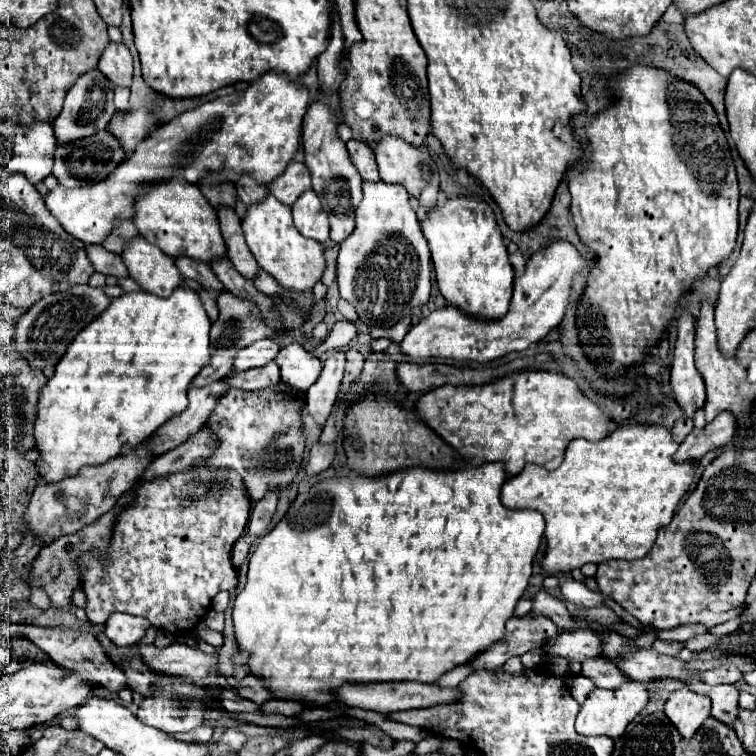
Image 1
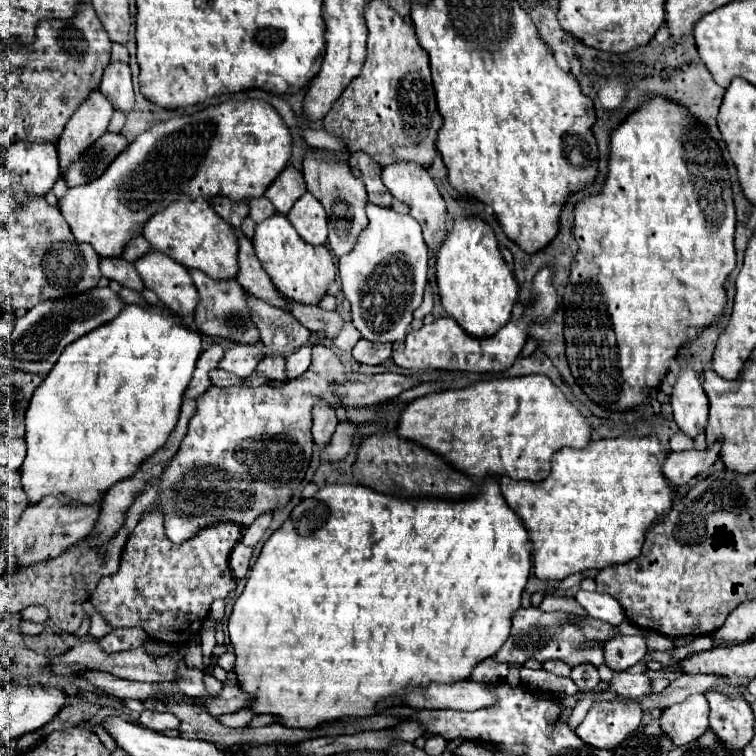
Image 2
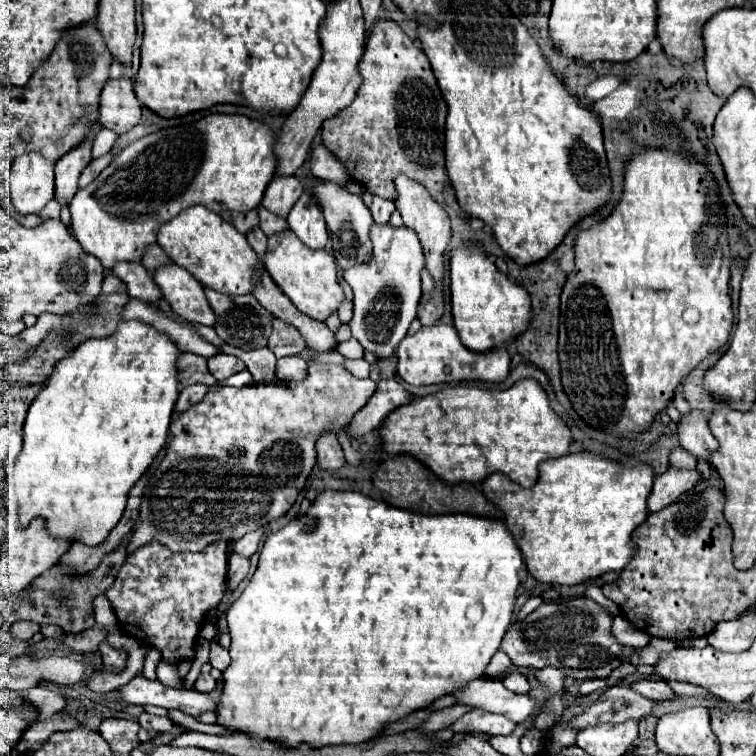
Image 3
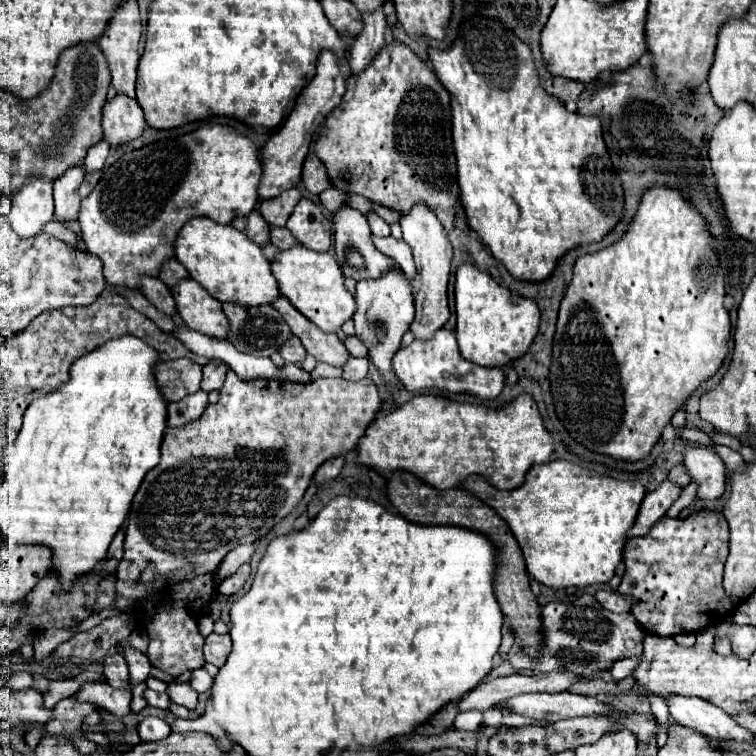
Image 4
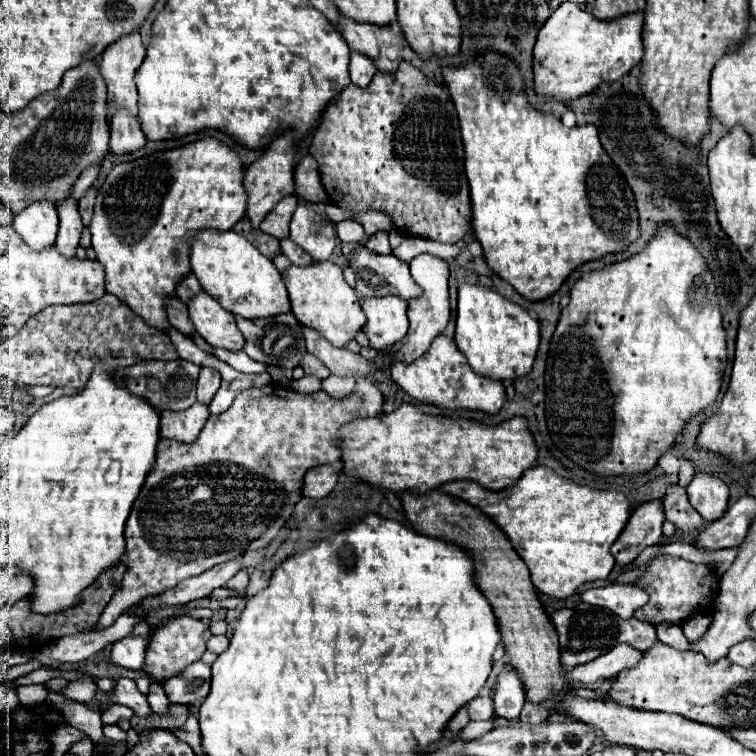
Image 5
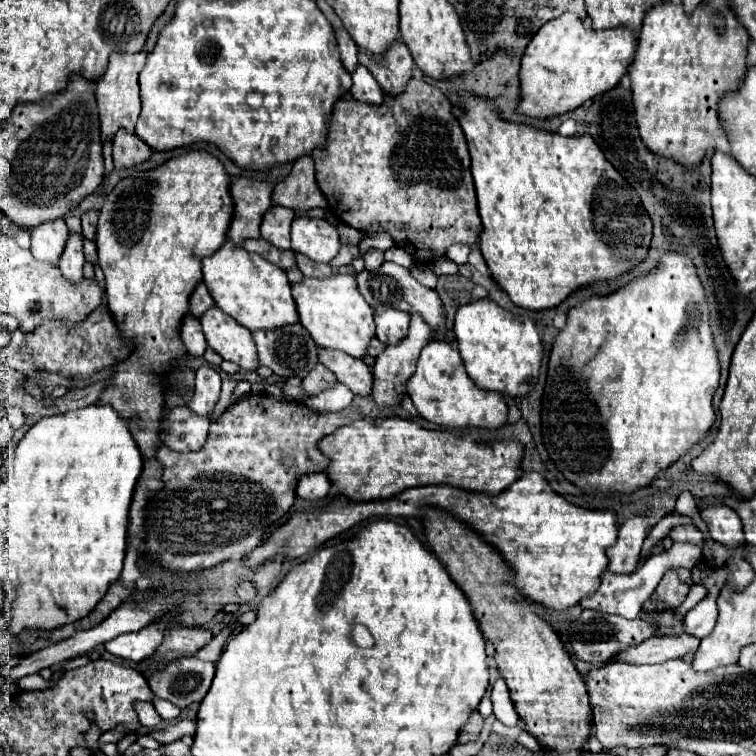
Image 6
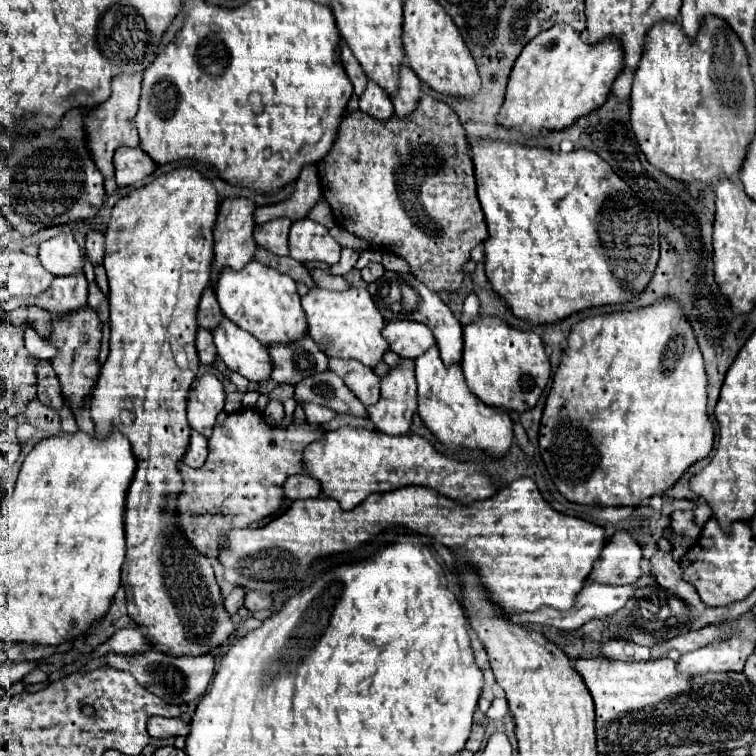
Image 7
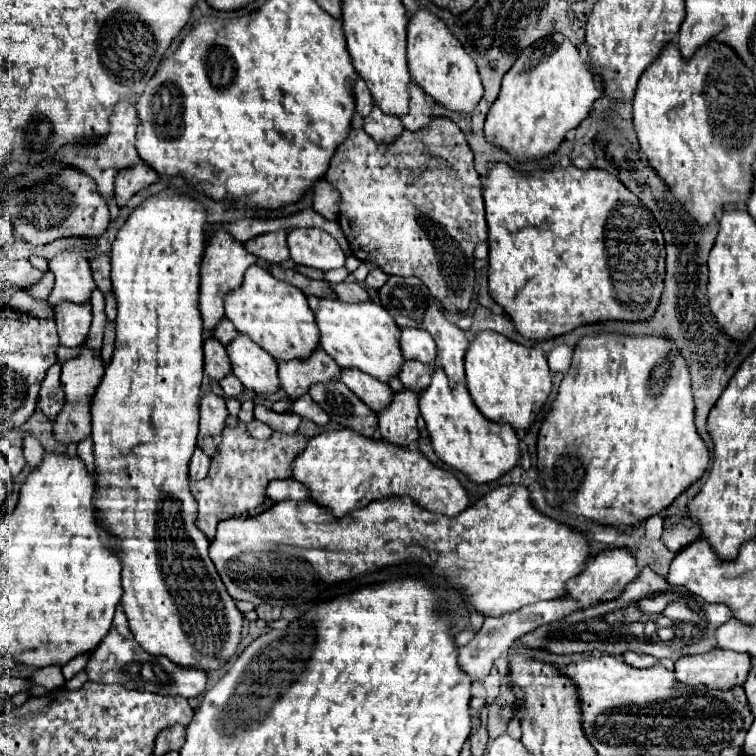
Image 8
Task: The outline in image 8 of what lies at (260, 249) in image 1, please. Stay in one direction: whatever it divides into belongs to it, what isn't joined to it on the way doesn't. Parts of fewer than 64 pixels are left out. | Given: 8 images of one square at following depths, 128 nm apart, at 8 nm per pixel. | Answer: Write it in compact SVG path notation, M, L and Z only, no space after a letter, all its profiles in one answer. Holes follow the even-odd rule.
M320 298L318 302L318 310L314 312L316 316L316 324L320 328L320 348L326 350L330 354L330 358L336 360L336 364L340 364L340 368L358 368L378 380L388 382L390 376L396 376L404 358L400 354L400 346L396 342L396 334L400 334L400 328L396 326L396 322L392 322L392 316L376 302L366 300L366 302L342 302L336 298Z

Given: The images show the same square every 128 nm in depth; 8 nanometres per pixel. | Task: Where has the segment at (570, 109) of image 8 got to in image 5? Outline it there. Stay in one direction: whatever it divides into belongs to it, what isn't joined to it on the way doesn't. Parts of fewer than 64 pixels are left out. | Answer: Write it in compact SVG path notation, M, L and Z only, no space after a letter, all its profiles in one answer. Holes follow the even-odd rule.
M564 2L552 12L538 32L534 46L534 90L542 96L572 100L590 94L602 82L620 80L642 60L644 12L624 14L614 20L598 20L574 2Z

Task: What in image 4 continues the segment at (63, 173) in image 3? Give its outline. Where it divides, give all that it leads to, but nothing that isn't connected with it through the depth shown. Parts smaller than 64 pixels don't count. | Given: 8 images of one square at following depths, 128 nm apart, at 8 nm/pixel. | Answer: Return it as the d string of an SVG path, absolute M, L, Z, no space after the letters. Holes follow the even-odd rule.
M76 164L68 168L60 178L54 180L54 204L58 220L76 220L80 208L78 186L84 180L84 164Z

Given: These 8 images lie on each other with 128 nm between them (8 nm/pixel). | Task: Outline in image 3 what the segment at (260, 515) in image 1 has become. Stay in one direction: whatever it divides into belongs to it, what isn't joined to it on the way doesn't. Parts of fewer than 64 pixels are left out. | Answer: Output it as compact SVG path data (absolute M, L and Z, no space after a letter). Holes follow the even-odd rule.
M256 528L256 530L252 530L252 532L244 534L238 542L234 542L234 544L232 544L232 550L250 558L250 556L256 552L258 542L260 542L260 538L262 538L262 536L264 536L264 528Z

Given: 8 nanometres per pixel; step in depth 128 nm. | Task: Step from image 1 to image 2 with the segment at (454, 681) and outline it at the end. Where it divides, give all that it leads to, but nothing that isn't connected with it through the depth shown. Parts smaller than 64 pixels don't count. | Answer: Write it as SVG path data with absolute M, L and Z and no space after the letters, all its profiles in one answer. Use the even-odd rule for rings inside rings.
M486 658L474 666L472 674L466 680L488 684L494 680L504 680L506 676L508 676L508 664L498 664L498 662L492 662L490 658Z

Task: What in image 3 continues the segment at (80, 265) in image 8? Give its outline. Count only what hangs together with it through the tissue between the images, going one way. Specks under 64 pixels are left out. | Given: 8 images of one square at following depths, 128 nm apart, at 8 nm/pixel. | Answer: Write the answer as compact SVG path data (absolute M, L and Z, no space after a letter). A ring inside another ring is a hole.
M26 152L14 158L4 186L20 214L38 214L54 198L54 162Z

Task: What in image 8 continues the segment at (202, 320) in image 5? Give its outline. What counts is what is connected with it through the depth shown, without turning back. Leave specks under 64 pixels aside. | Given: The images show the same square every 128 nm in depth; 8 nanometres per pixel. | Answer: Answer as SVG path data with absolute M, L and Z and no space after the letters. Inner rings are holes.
M236 334L236 338L230 344L226 344L226 352L234 376L246 388L264 394L276 392L280 388L278 372L276 372L278 362L258 344L254 344L248 336Z

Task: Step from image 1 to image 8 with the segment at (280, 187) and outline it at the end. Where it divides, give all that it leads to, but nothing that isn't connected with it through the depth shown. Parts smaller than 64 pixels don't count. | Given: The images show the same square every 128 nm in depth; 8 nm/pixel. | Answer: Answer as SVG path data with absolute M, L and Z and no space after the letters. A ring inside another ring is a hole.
M284 230L260 234L260 236L252 238L252 240L248 240L246 242L246 250L256 254L258 258L264 258L268 262L278 262L278 264L290 258Z

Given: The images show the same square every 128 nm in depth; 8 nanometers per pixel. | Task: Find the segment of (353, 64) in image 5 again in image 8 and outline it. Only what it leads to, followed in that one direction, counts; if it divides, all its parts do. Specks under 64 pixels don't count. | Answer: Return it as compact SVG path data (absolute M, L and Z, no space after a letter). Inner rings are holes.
M376 104L372 106L372 112L364 118L364 130L372 138L376 138L376 142L392 142L392 138L396 138L402 128L404 126L396 116L384 114Z

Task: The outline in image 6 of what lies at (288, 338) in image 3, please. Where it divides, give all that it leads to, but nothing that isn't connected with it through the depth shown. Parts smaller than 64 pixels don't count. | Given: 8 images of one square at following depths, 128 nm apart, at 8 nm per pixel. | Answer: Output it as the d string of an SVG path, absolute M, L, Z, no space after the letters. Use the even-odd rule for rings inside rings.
M316 364L308 376L302 380L302 388L308 392L308 396L314 396L318 392L322 392L324 388L328 388L332 382L336 382L336 376L324 366L324 364Z

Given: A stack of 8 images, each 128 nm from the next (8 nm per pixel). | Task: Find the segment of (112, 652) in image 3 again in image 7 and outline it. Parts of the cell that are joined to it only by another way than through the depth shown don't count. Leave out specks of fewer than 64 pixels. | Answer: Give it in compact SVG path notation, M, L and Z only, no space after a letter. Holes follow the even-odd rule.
M150 716L148 718L148 734L154 738L166 736L186 736L188 728L180 718L164 718L164 716Z

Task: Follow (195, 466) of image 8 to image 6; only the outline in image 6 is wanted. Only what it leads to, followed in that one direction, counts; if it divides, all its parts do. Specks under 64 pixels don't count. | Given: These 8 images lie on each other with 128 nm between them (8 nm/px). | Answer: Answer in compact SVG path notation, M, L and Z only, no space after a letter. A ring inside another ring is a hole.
M172 408L162 418L162 442L178 452L192 452L204 446L210 418L198 416L190 408Z

